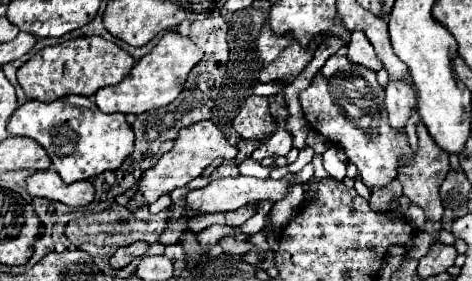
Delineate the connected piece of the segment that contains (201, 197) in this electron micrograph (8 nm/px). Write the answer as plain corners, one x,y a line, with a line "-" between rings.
305,165
299,173
295,173
289,181
275,181
271,177
267,179
257,179
257,177
237,177
237,179
217,179
217,181
211,181
207,187
203,189
197,189
197,191
189,191
187,193
187,213
189,217
195,217
195,215
203,215
203,213
215,213
215,211
235,211
239,209
241,205
249,203
249,201
257,201
257,199
273,199
273,201
279,201
285,193
287,193
287,187
289,183
297,181
297,183
303,183
303,181
309,181
313,177
313,165

